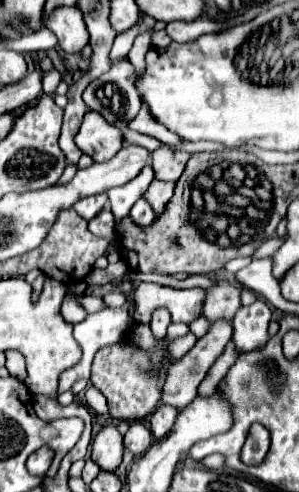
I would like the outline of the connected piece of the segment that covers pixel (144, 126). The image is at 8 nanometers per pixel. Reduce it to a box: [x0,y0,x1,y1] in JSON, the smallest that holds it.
[128,105,184,145]

